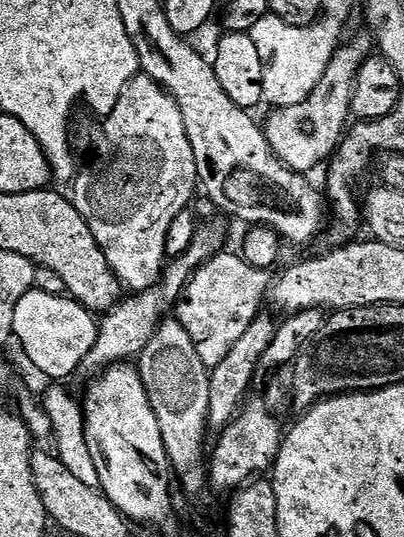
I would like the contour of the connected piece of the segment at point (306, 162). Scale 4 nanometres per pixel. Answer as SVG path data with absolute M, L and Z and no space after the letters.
M357 36L350 44L342 43L331 58L323 78L319 78L319 86L315 86L315 90L311 90L303 102L270 111L269 121L264 121L265 137L271 150L293 172L309 174L312 168L319 167L321 163L322 167L336 152L351 120L353 91L361 64L369 59L375 48L374 41L370 40Z

